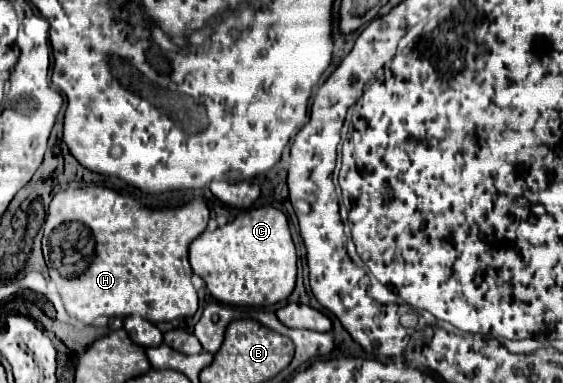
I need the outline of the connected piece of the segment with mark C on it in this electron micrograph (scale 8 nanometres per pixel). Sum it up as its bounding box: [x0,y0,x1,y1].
[189,206,297,308]

